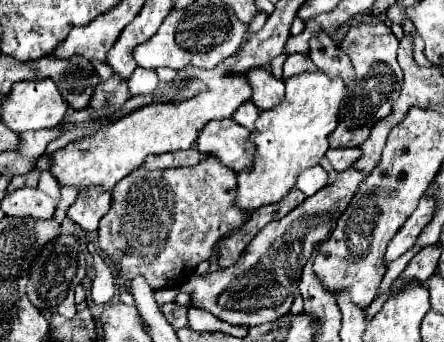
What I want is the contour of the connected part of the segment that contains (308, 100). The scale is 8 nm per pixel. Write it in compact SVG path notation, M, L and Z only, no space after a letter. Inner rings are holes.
M314 70L286 80L286 98L256 120L256 132L250 138L256 144L254 168L238 174L238 208L252 212L264 204L278 202L290 192L296 182L294 178L304 168L320 164L328 150L328 134L338 126L342 100L344 80L340 76Z

